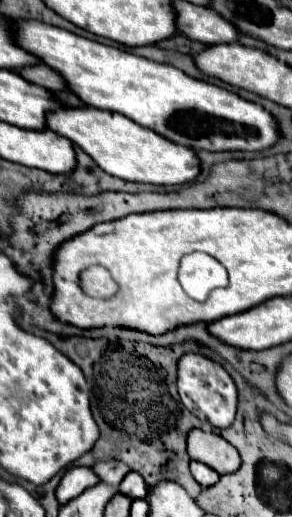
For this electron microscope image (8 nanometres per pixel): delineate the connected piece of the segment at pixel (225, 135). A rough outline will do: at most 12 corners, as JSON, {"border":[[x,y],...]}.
{"border":[[16,21],[86,105],[206,151],[264,151],[258,103],[182,69]]}

